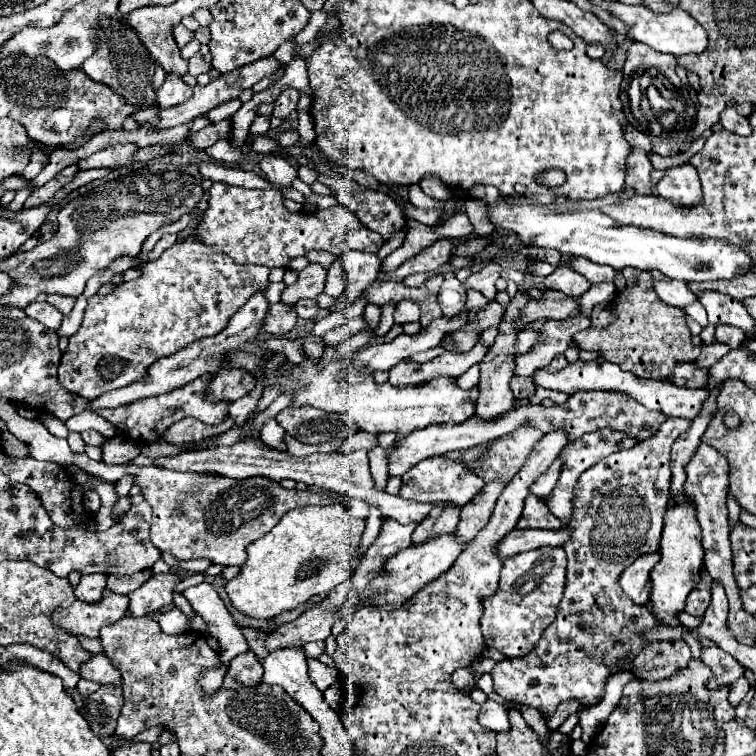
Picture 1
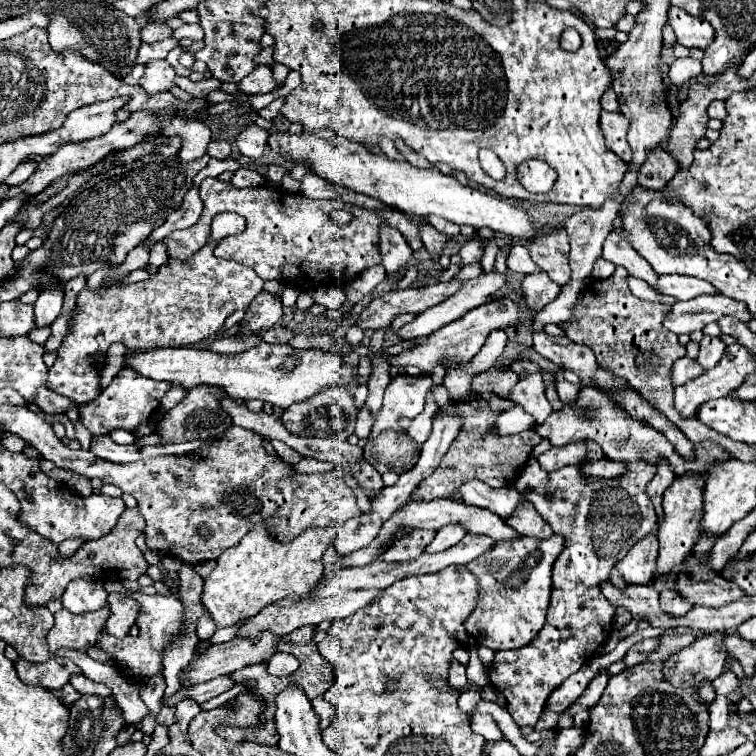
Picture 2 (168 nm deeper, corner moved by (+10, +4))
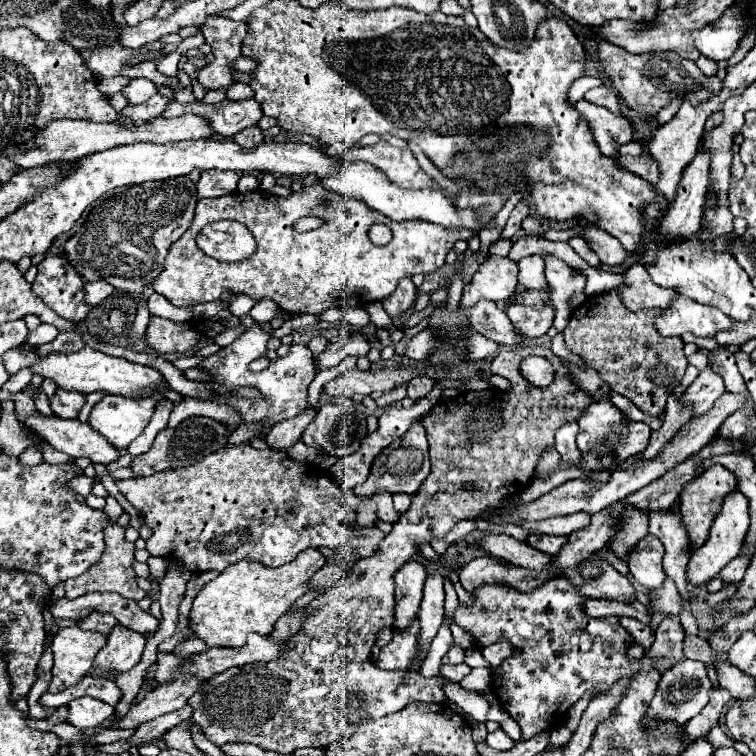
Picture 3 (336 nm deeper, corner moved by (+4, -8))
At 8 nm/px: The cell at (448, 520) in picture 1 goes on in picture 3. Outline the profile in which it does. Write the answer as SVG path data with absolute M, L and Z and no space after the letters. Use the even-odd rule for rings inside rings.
M407 562L395 572L395 622L393 628L407 628L419 612L423 598L425 566L419 562Z

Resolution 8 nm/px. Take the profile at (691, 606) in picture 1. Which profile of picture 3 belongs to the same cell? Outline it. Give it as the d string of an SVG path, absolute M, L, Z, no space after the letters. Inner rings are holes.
M663 618L655 630L655 642L649 648L647 656L655 660L655 668L663 674L667 668L673 668L683 660L683 638L685 632L675 618Z

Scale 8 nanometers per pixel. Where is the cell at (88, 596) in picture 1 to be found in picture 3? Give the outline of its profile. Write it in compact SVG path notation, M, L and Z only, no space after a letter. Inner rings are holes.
M97 612L91 614L91 616L87 616L87 618L83 618L79 622L79 628L93 630L93 632L99 632L103 636L109 636L111 628L115 628L115 626L117 626L117 620L113 616L109 616L109 614L97 614Z

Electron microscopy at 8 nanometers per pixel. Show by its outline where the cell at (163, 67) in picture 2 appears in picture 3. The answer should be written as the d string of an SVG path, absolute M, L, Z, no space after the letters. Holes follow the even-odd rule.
M135 78L121 90L121 94L127 98L127 104L131 104L131 106L133 104L143 104L153 94L157 94L157 86L147 78Z

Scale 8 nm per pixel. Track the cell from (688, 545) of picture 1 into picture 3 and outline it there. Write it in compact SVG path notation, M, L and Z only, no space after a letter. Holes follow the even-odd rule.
M713 464L701 476L697 476L697 480L691 480L691 484L687 484L687 488L683 488L683 492L679 496L679 500L681 500L681 516L683 516L683 526L689 532L691 548L699 548L699 546L705 544L705 540L709 536L711 520L715 520L715 516L719 514L723 498L727 494L731 494L733 490L737 490L735 474L731 474L721 464Z

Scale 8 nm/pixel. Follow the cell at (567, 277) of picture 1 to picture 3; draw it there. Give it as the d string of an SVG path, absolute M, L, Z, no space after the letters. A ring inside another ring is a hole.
M513 304L507 308L507 316L511 324L515 326L517 334L521 334L525 340L531 340L531 338L539 338L547 334L547 330L553 324L555 310L551 304L547 304L541 310L523 306L523 304Z

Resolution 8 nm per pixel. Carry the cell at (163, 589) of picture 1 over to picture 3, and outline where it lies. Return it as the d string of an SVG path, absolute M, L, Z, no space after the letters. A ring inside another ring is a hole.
M117 624L117 628L107 638L105 648L97 654L93 668L101 670L103 674L127 672L141 660L143 646L145 646L143 636Z

